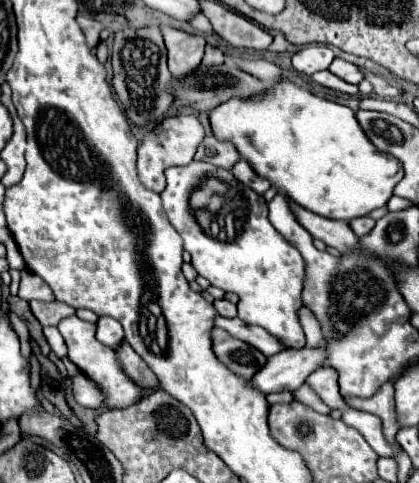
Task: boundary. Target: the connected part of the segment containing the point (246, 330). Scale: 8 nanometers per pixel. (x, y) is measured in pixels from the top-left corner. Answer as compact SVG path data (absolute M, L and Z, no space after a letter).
M217 317L215 319L215 325L225 329L225 331L231 331L233 337L257 347L265 357L271 357L279 351L285 349L285 345L275 339L271 333L267 333L265 329L261 327L255 327L255 325L247 325L247 323L241 323L241 319L225 319L225 317Z

